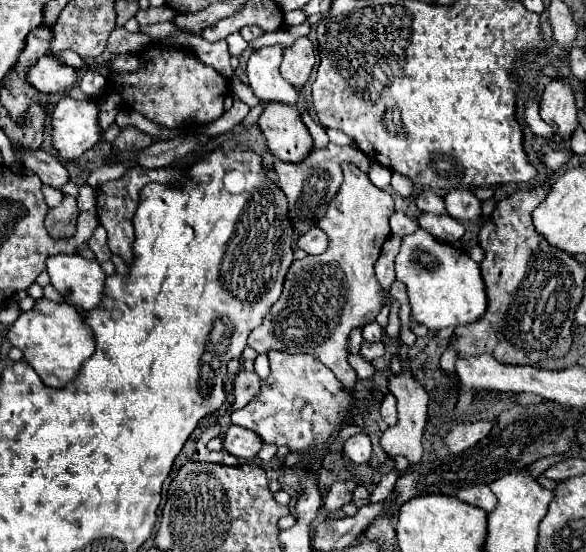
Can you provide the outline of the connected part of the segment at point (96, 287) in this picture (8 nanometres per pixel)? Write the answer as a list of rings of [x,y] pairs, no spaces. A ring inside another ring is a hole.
[[[77,254],[49,256],[45,270],[51,284],[77,310],[93,310],[103,298],[105,272],[95,260],[85,260]]]

